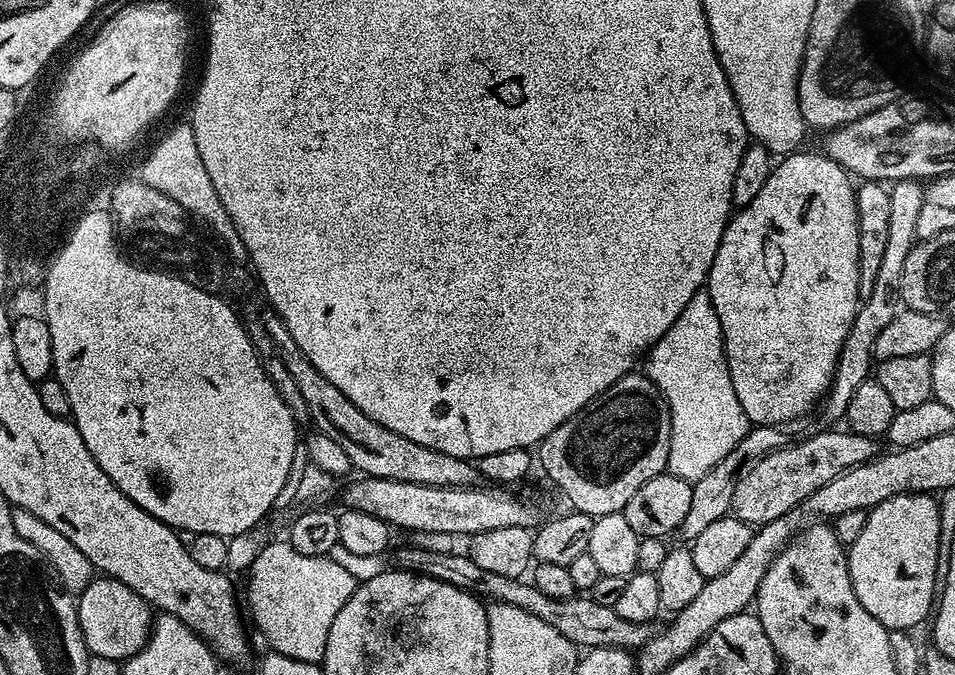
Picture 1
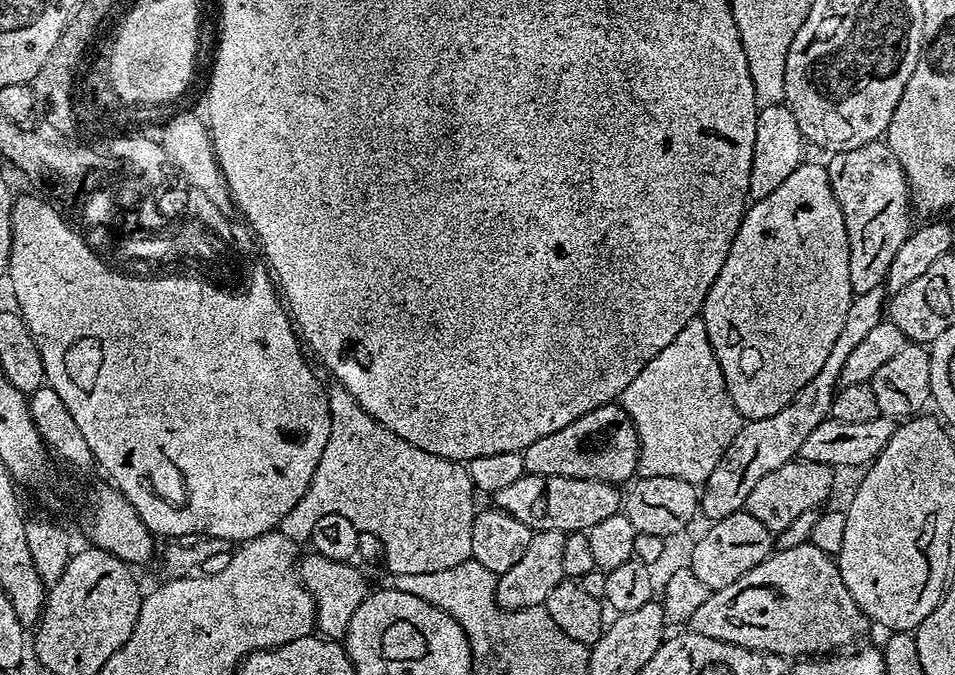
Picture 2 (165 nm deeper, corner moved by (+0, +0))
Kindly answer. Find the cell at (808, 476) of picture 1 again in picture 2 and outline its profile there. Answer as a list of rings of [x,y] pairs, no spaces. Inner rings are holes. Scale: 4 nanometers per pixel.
[[[793,458],[787,464],[778,466],[778,470],[770,470],[750,490],[744,502],[743,511],[749,512],[762,526],[766,526],[774,534],[779,534],[794,522],[794,518],[802,518],[802,514],[816,512],[820,503],[832,492],[833,469],[825,464]]]

